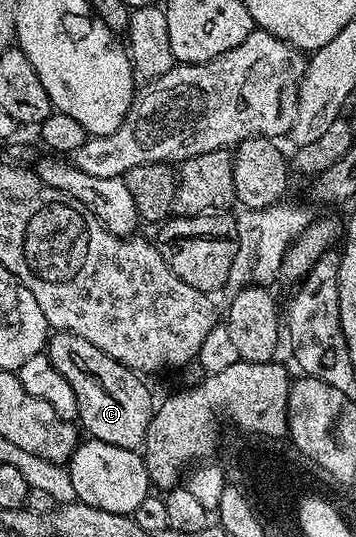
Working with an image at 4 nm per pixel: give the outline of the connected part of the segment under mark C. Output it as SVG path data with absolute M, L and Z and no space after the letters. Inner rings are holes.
M55 331L49 337L44 352L49 356L52 366L64 374L68 386L72 386L78 407L76 420L84 432L86 427L87 437L135 450L145 445L148 426L154 417L156 399L139 373L116 362L104 354L104 350L92 346L88 338L80 338L71 332Z

